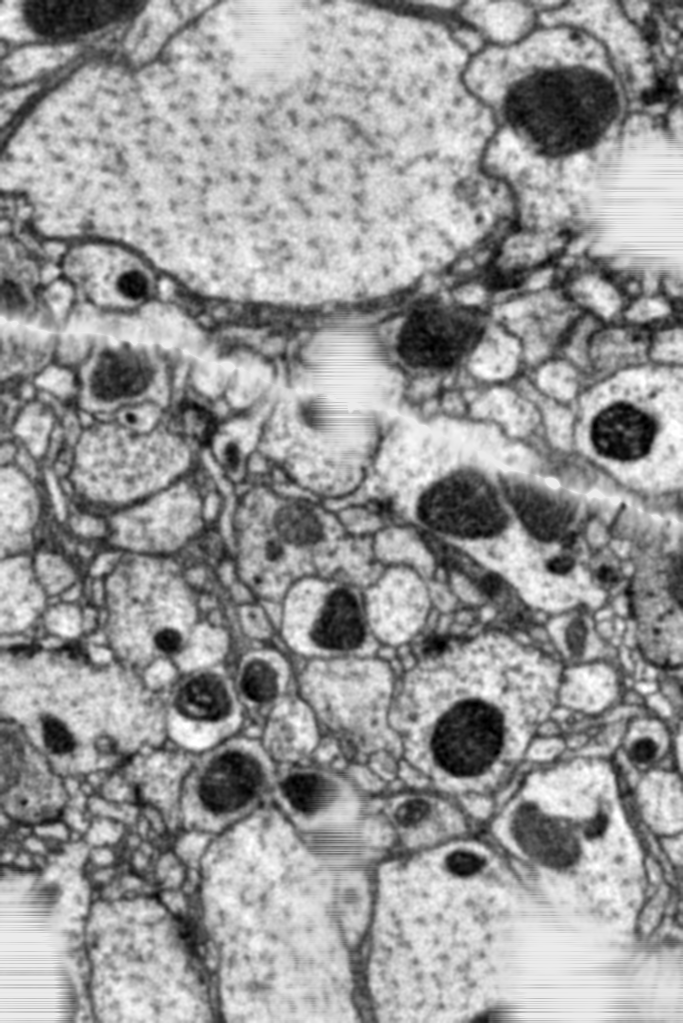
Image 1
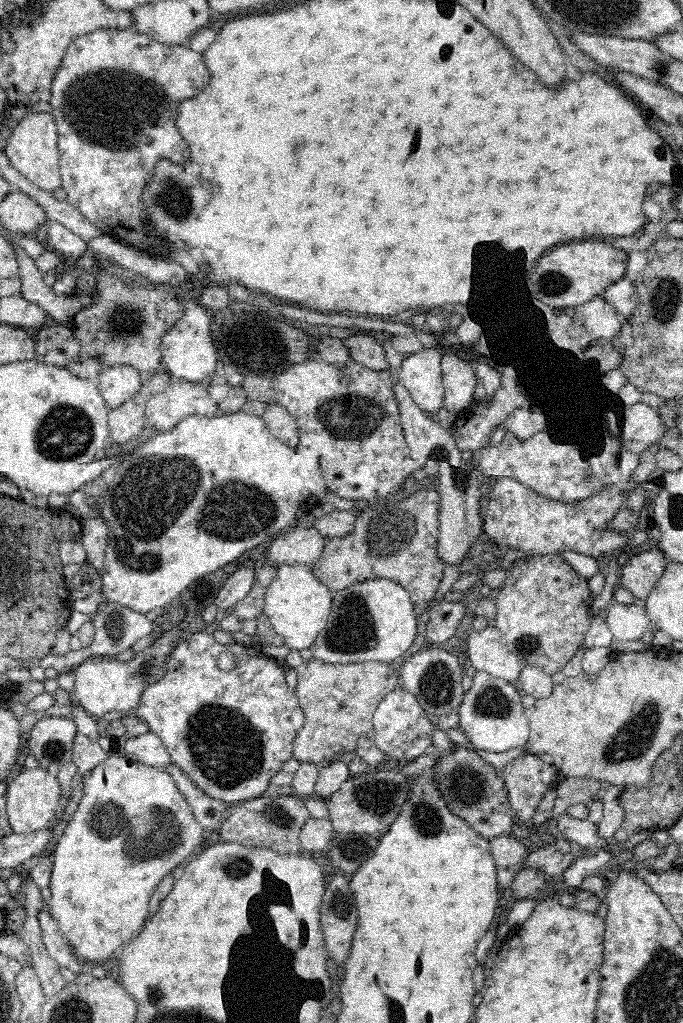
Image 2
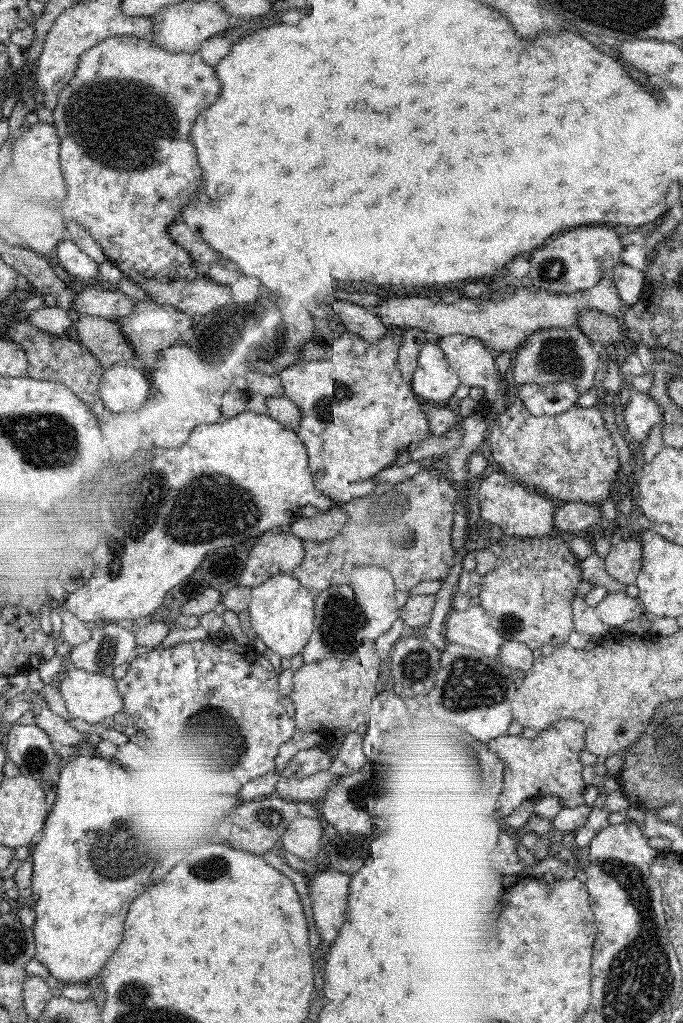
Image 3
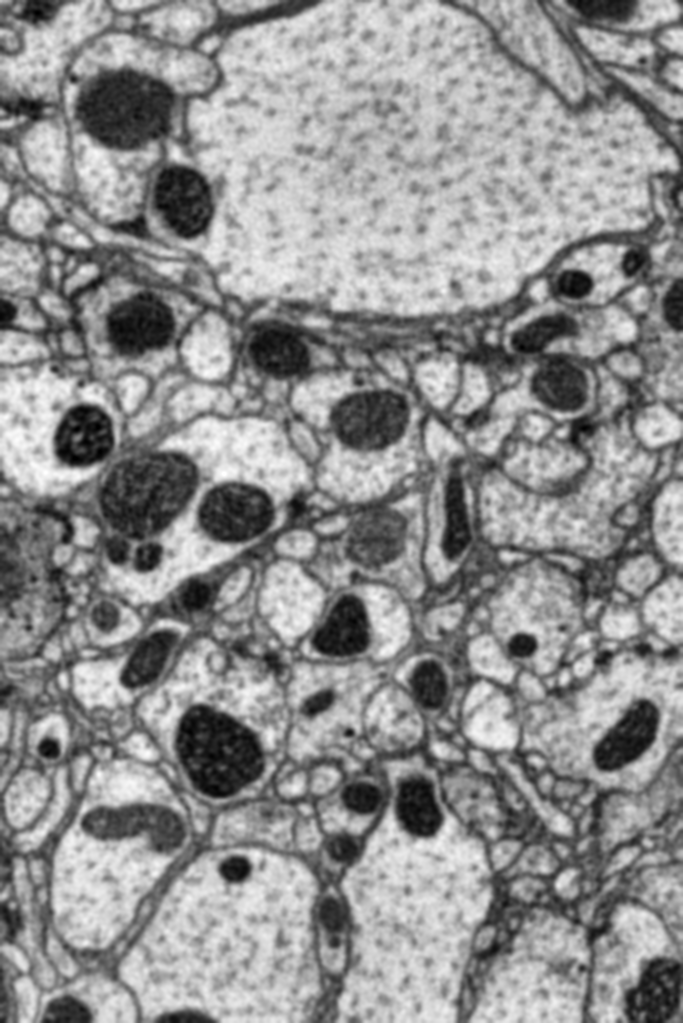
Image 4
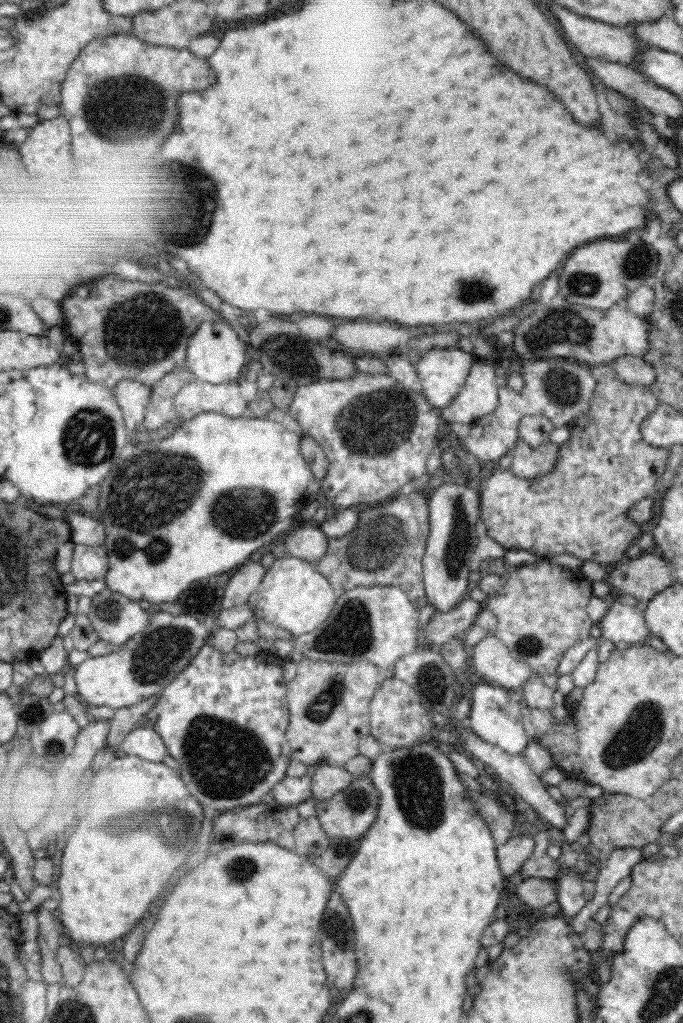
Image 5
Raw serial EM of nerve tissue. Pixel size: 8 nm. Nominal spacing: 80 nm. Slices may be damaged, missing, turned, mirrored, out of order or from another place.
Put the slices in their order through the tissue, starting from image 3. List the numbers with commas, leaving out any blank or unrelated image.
3, 1, 2, 4, 5

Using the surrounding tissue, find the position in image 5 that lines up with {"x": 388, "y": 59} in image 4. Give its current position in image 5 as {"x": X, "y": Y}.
{"x": 388, "y": 59}

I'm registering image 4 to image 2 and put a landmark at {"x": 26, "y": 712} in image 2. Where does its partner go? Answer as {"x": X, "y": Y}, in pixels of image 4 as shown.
{"x": 14, "y": 712}

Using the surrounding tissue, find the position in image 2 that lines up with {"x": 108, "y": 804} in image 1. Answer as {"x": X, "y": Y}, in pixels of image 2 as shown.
{"x": 580, "y": 805}

